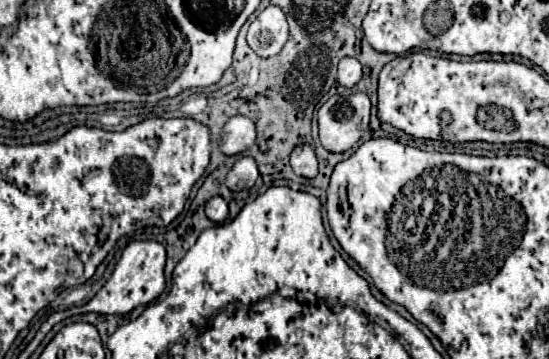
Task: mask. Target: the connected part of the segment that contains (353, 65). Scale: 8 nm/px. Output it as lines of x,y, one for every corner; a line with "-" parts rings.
342,58
338,64
338,82
344,88
354,88
362,78
362,64
356,58

